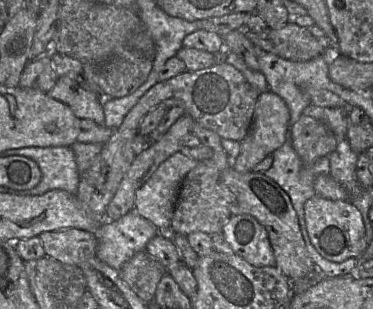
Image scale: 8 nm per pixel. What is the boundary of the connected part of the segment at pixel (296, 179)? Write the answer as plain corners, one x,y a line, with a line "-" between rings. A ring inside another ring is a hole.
289,139
271,155
272,166
265,175
275,181
290,197
297,212
303,238
309,238
306,226
304,205
316,195
314,180
319,175
329,174
330,160
328,156
305,165

